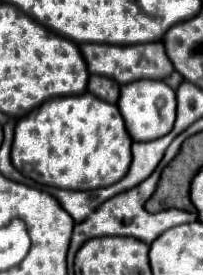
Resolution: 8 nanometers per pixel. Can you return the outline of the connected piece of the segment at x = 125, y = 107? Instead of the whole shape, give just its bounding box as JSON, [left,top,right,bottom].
[117,81,175,141]

